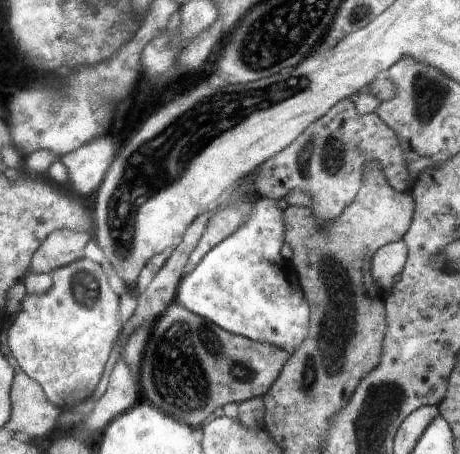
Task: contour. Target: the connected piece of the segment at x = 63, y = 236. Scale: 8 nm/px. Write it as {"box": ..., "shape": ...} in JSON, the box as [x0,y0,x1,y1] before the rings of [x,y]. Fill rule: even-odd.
{"box":[31,230,91,274],"shape":[[[73,230],[52,232],[32,256],[31,270],[35,270],[37,274],[51,274],[57,268],[81,260],[89,240],[91,236],[88,232],[73,232]]]}

